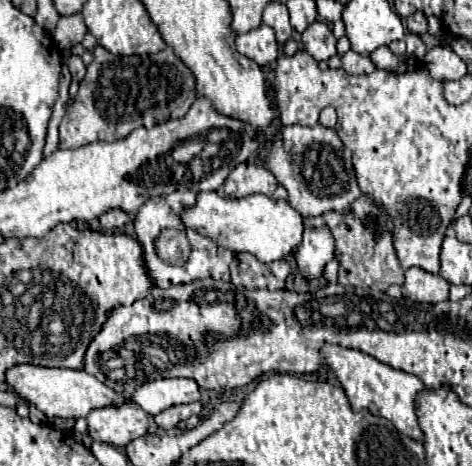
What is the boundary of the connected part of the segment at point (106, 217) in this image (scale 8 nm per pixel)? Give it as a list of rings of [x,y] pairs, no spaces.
[[[118,208],[100,216],[100,224],[104,230],[122,230],[128,222],[130,222],[130,214]]]

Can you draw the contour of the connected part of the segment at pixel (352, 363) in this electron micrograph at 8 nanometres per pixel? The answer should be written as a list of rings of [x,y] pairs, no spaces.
[[[326,344],[322,348],[322,356],[324,356],[326,366],[336,372],[336,378],[340,380],[354,412],[360,412],[366,408],[370,414],[390,420],[398,432],[410,436],[412,440],[424,442],[424,432],[420,430],[418,414],[416,414],[416,396],[422,390],[426,390],[426,386],[418,376],[402,372],[402,370],[394,370],[394,368],[378,362],[376,358],[372,358],[360,350],[352,350],[352,348]]]

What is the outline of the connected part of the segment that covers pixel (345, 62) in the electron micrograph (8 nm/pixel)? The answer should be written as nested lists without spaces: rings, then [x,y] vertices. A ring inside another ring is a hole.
[[[348,50],[344,56],[342,56],[342,68],[348,72],[348,74],[372,74],[376,70],[374,62],[370,58],[364,58],[364,56],[358,56],[356,52]]]

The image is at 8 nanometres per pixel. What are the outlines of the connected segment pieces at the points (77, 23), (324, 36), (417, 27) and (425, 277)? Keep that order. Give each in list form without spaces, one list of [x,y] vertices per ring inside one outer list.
[[[80,12],[70,14],[70,16],[60,16],[56,24],[54,42],[58,44],[58,48],[72,48],[74,44],[82,42],[84,34],[86,34],[86,24]]]
[[[314,22],[302,32],[304,50],[310,52],[318,62],[328,60],[336,54],[336,38],[326,22]]]
[[[416,12],[414,16],[410,16],[408,20],[406,20],[406,24],[408,24],[408,30],[410,32],[414,32],[414,34],[426,34],[426,30],[428,30],[428,26],[426,26],[426,18],[422,16],[422,12]]]
[[[408,268],[406,280],[402,284],[402,296],[412,302],[438,304],[448,300],[450,284],[442,276],[430,276],[422,268]]]

